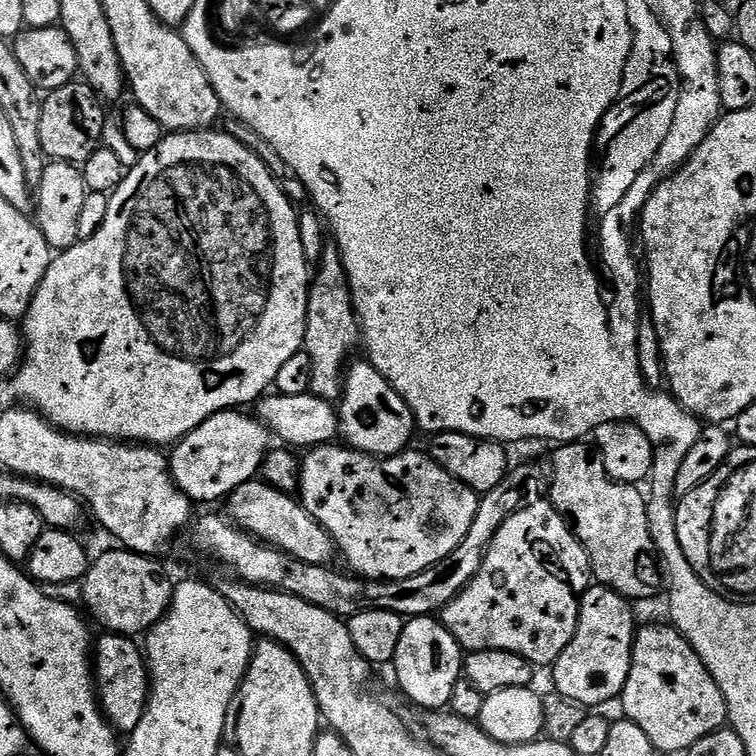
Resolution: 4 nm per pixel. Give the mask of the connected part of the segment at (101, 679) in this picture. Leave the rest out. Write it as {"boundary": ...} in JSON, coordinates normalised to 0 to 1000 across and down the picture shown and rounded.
{"boundary":[[[138,839],[124,852],[124,898],[127,913],[132,923],[144,958],[159,971],[173,971],[188,955],[188,944],[196,937],[196,918],[198,914],[198,890],[192,864],[179,845]]]}

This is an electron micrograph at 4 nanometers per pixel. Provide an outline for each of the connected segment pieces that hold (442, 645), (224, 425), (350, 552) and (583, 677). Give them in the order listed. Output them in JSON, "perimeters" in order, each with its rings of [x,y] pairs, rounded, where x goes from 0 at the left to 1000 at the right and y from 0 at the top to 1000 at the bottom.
{"perimeters":[[[[549,815],[538,819],[532,833],[530,847],[522,860],[519,886],[533,918],[562,940],[583,940],[589,938],[602,907],[612,890],[614,861],[578,816]]],[[[303,542],[283,548],[267,558],[267,563],[234,582],[226,594],[228,631],[255,664],[295,663],[321,640],[340,634],[349,606],[357,597],[357,573],[337,549],[321,550],[320,546],[317,542]]],[[[440,585],[403,597],[397,608],[397,665],[437,706],[459,750],[483,767],[525,767],[558,759],[558,754],[585,743],[608,721],[632,680],[635,656],[628,648],[590,627],[560,597],[545,597],[504,606]]],[[[798,775],[779,776],[778,782],[767,790],[767,816],[765,828],[759,833],[759,844],[754,844],[754,854],[743,860],[735,877],[729,880],[730,906],[734,914],[749,923],[759,923],[759,929],[771,931],[779,939],[788,939],[792,931],[804,931],[813,927],[828,907],[828,897],[833,892],[836,874],[836,852],[841,847],[844,824],[836,811],[837,800],[827,788],[820,788],[812,780]]]]}

